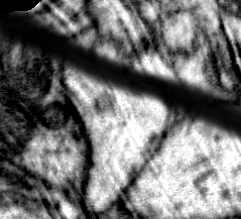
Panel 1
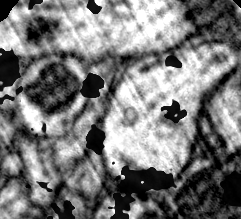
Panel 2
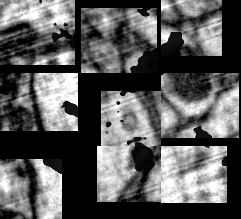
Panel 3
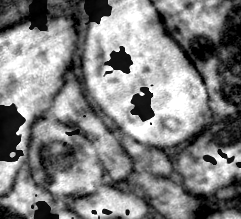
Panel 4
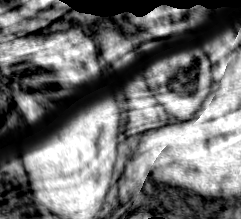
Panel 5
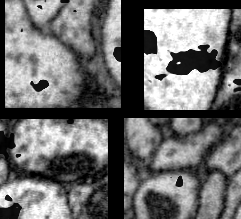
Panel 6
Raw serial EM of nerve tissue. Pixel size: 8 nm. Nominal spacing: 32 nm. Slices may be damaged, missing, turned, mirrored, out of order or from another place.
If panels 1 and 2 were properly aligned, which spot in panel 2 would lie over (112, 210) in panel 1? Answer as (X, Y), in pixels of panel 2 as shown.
(213, 40)

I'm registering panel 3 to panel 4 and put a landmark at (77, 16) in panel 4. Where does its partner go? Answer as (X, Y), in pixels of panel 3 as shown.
(141, 196)

